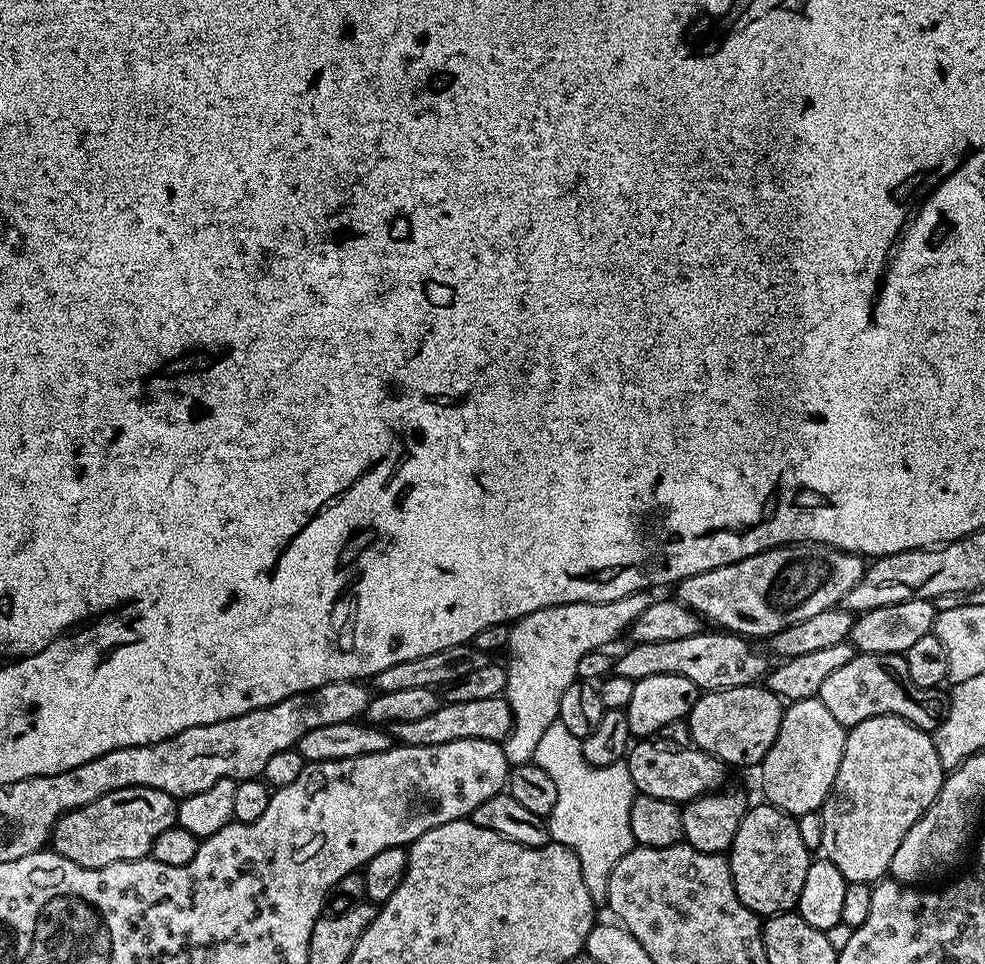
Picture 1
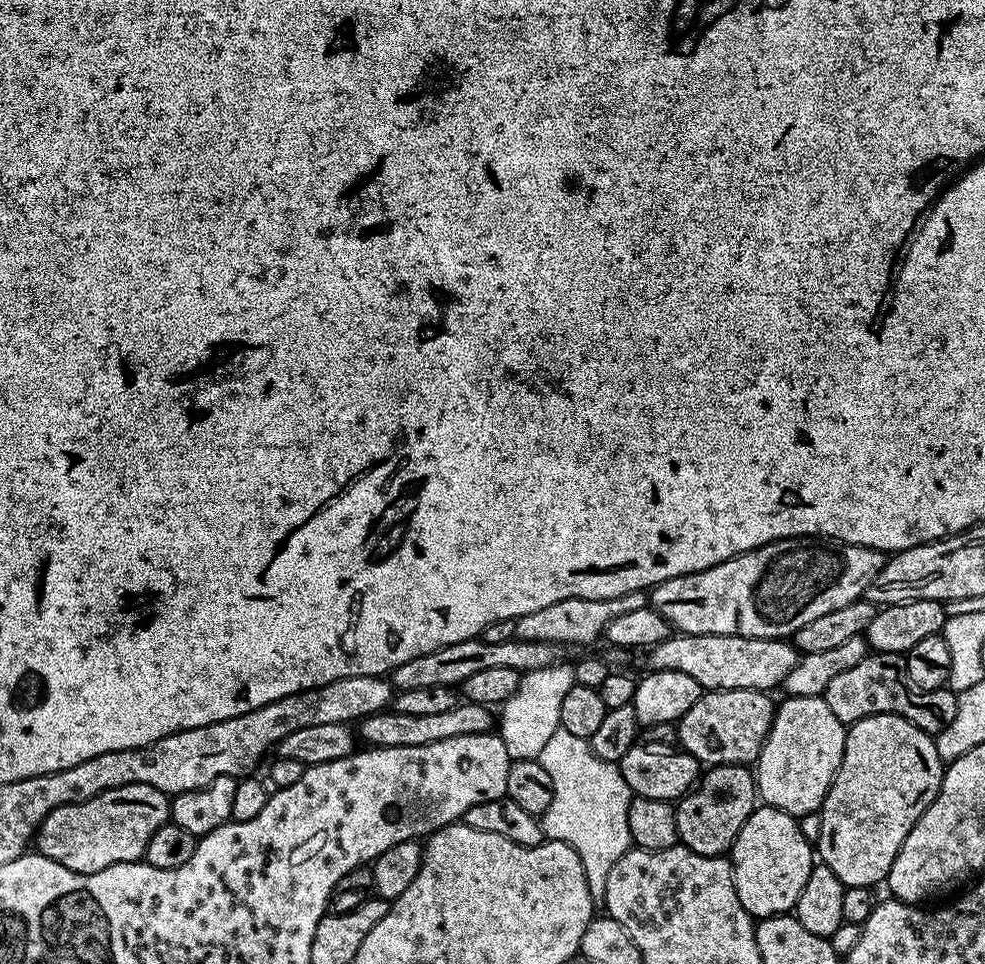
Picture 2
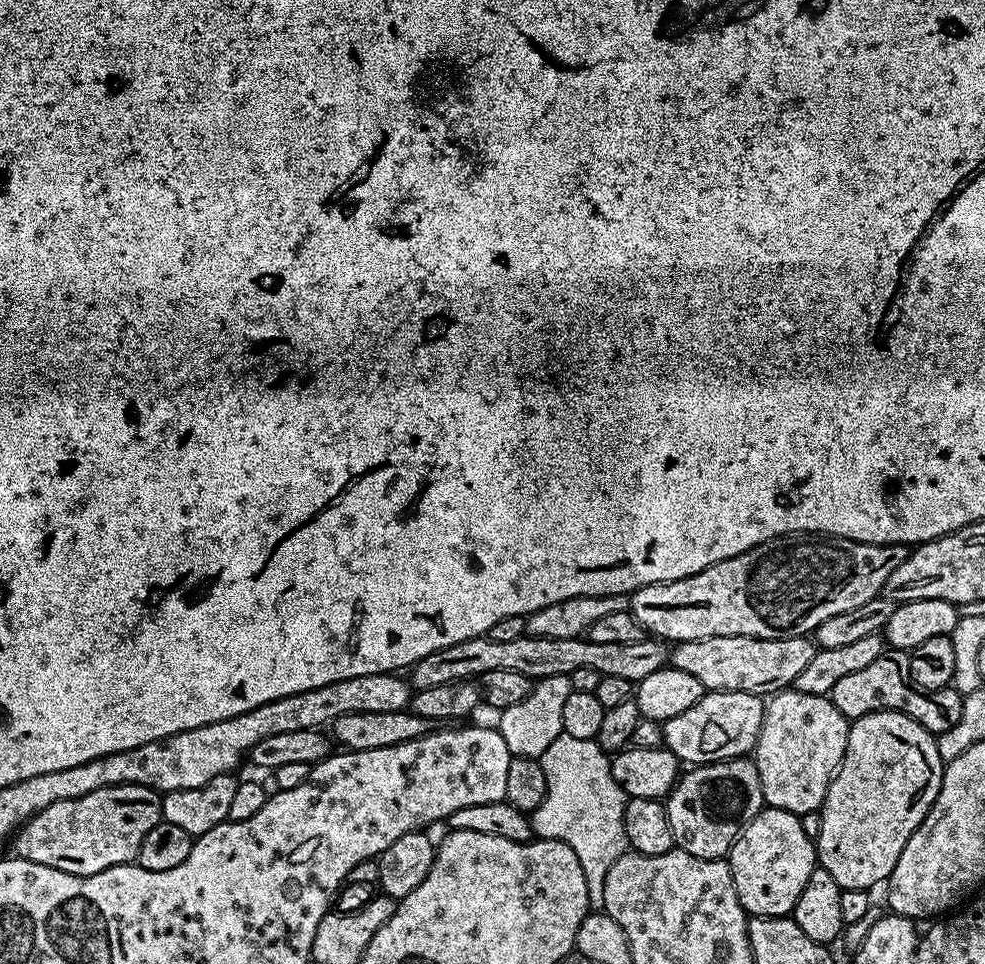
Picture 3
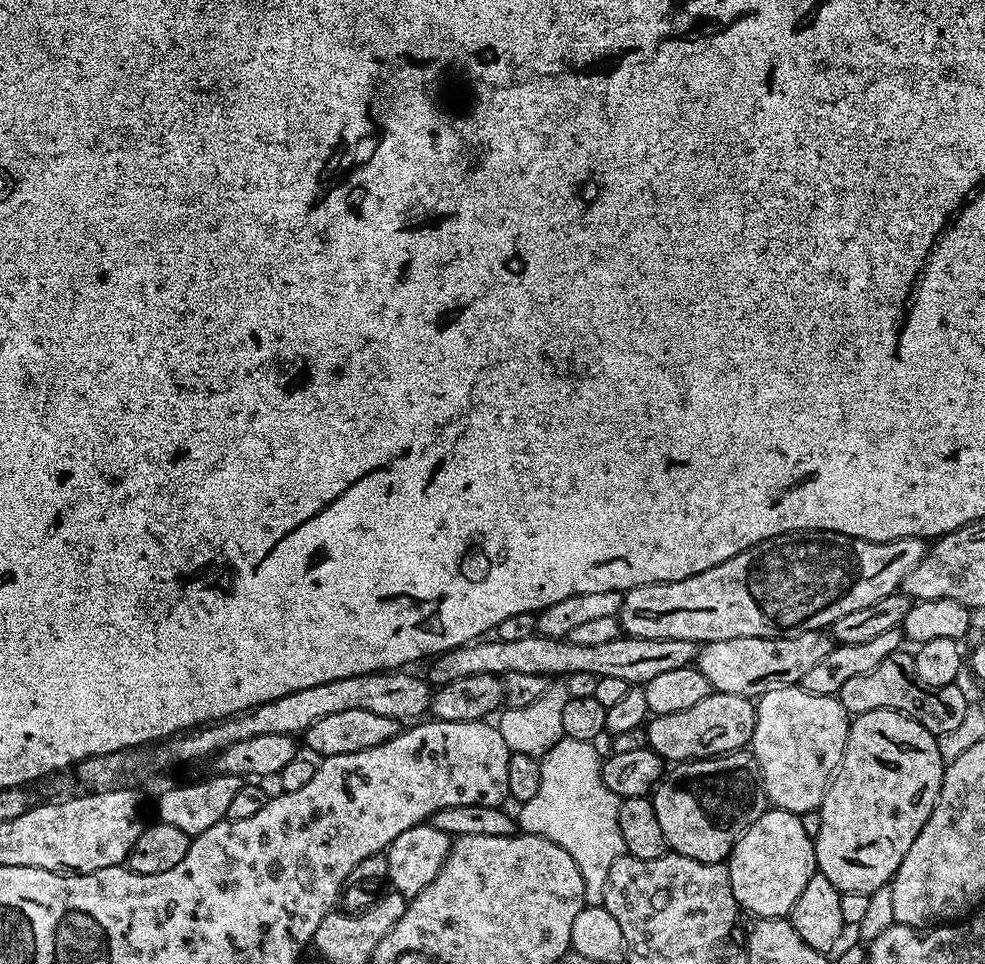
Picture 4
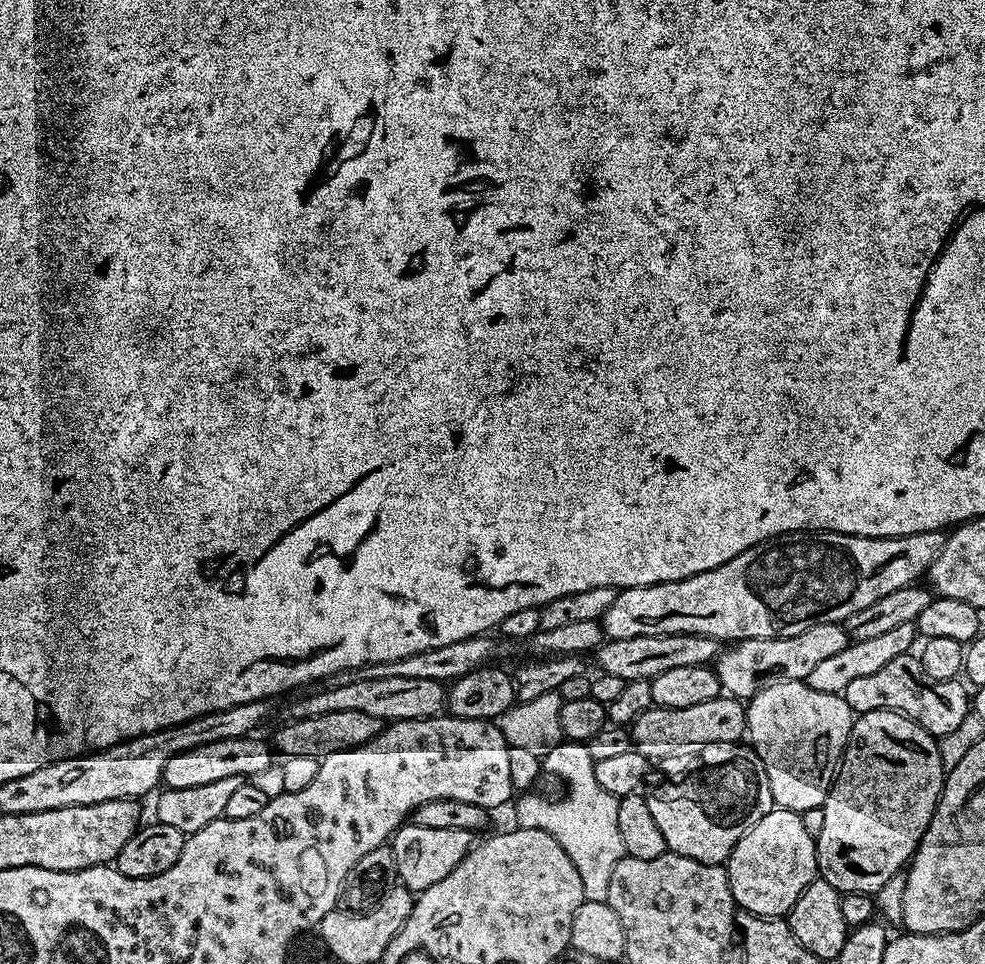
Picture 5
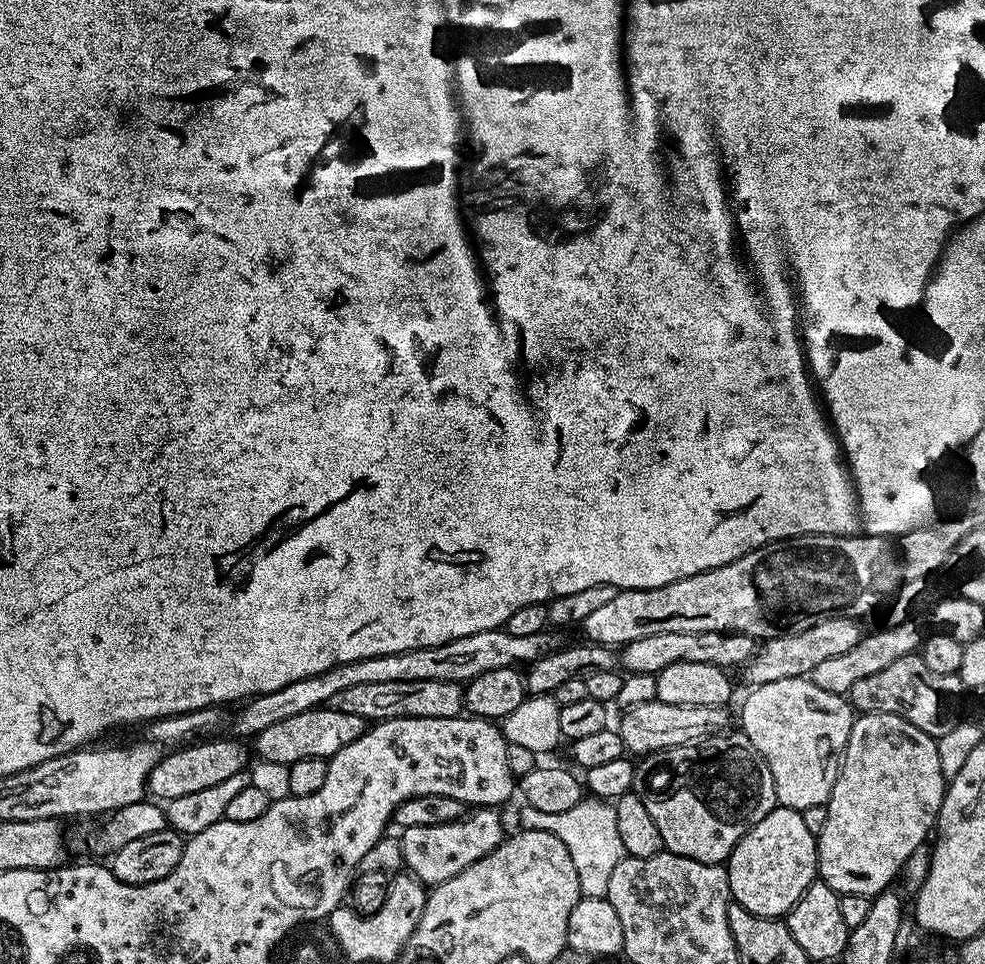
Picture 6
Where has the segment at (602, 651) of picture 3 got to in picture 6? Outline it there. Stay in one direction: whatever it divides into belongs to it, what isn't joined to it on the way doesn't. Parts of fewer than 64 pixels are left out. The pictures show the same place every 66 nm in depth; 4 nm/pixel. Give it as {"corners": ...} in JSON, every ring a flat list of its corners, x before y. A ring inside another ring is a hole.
{"corners":[[741,632,650,634,650,638,634,638,634,642,623,645,618,652,618,664,625,673,651,676,666,670,666,666,674,666,674,662,710,662,710,666,733,670,747,665,757,648,757,641]]}

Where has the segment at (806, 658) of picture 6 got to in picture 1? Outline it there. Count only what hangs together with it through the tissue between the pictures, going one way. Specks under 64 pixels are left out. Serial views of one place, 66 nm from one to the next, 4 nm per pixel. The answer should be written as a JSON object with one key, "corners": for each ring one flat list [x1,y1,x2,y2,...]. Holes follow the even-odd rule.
{"corners":[[701,630,692,637,668,642,633,643,614,660,615,675,634,681,658,674,674,674,690,678,694,686,704,692,721,692,738,686,754,684,765,679,770,663,755,648,751,639,723,630]]}

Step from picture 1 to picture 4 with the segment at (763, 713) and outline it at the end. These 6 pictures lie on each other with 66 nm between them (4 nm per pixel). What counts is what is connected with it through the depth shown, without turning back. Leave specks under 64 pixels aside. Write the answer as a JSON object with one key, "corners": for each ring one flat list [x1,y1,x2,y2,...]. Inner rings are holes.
{"corners":[[712,692,690,710,678,714,652,716,647,721,648,747,664,762,709,760,711,756,724,756,728,752,747,749,752,743,756,725,756,705,747,696]]}

